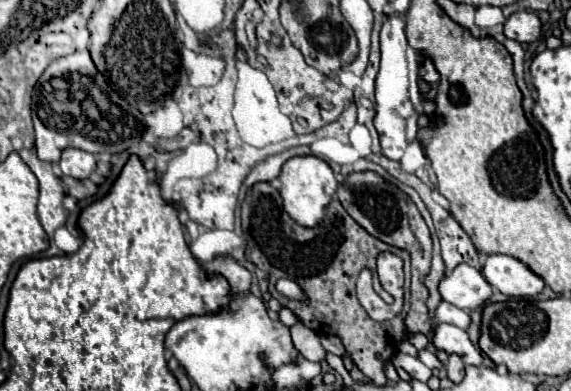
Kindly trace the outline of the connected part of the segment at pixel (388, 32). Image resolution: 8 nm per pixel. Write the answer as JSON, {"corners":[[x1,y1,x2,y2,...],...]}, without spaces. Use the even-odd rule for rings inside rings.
{"corners":[[388,17,388,21,382,25,380,31,380,71,376,77,376,115,374,115,374,127,380,135,380,147,382,153,388,159,400,161,406,147,408,147,408,139,406,139,406,119,414,113,414,105,410,101,410,79,408,79,408,61,406,61,406,35,404,35,404,19,400,17]]}

